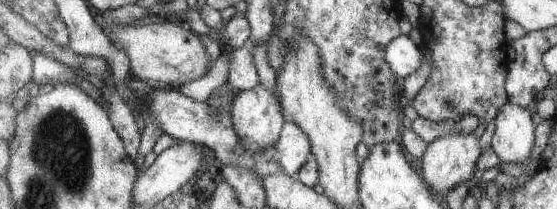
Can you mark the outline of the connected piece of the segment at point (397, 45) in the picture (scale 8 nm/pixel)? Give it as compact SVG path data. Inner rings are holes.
M399 36L387 46L386 60L391 70L403 82L409 74L417 72L423 66L423 46L415 44L409 36Z

